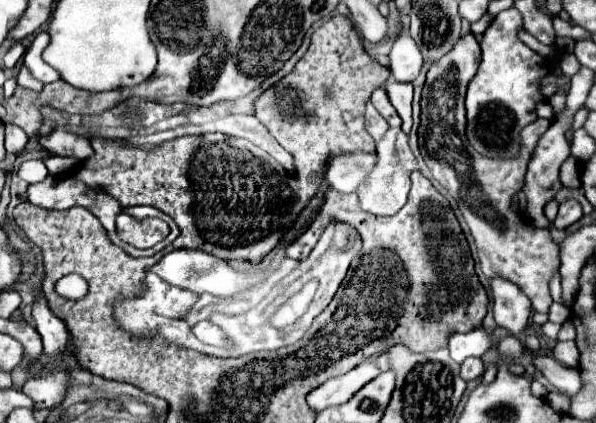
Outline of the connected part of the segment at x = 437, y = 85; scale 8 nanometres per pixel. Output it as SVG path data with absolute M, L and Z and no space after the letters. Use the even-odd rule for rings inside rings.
M473 33L463 35L455 47L445 53L427 71L427 83L421 99L421 127L419 149L431 171L431 175L447 189L457 201L463 219L475 239L479 251L481 271L487 279L501 275L519 285L519 289L531 299L533 311L547 313L553 299L549 293L549 279L559 267L559 245L551 239L547 229L539 229L519 219L511 211L511 197L523 189L527 163L535 151L537 141L551 125L547 119L537 119L523 129L523 141L519 157L511 161L489 161L479 153L473 153L465 135L465 91L471 77L481 63L481 47Z

